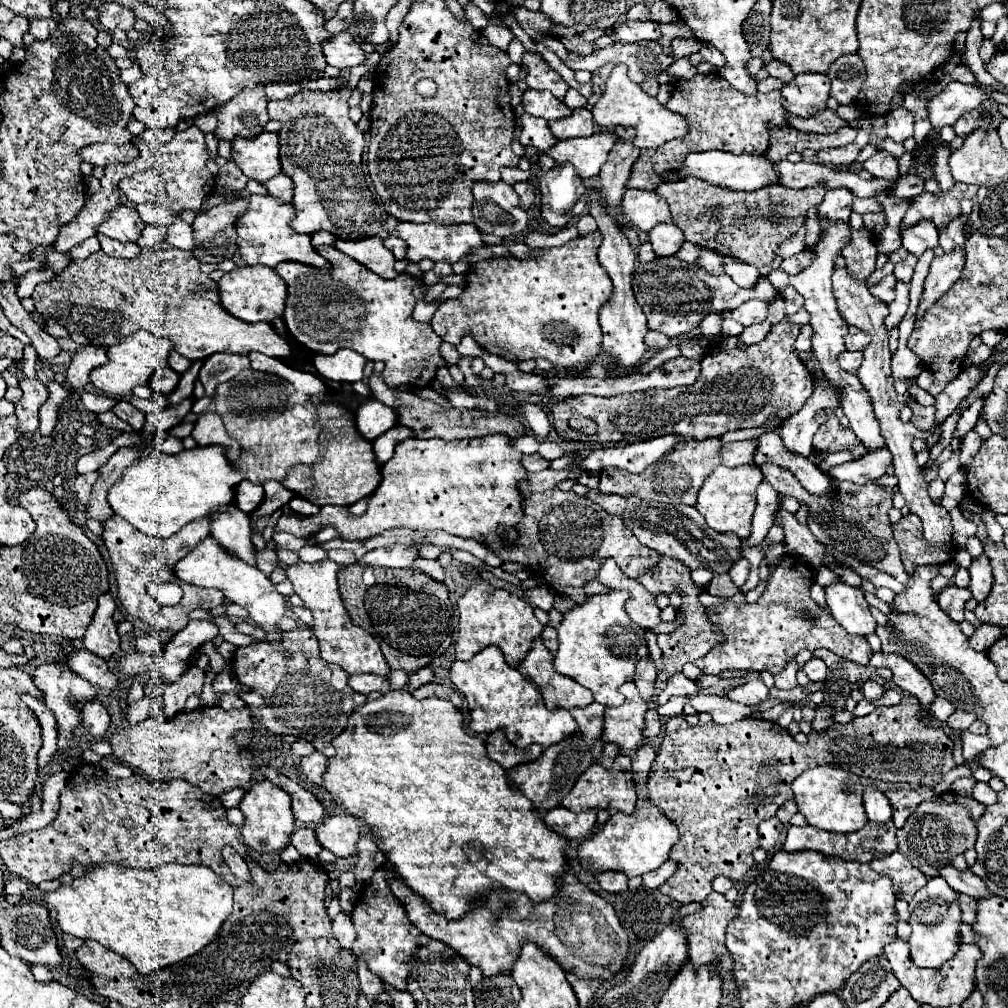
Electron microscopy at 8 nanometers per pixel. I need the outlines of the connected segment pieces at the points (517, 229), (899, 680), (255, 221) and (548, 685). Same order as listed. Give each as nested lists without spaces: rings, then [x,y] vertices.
[[[477,180],[473,184],[473,218],[483,234],[497,234],[505,240],[519,238],[527,226],[527,212],[519,206],[519,198],[507,182],[489,184]]]
[[[877,654],[877,656],[879,656],[879,660],[875,660],[875,664],[871,664],[871,666],[887,666],[887,668],[891,668],[893,682],[901,690],[905,690],[911,696],[919,698],[921,706],[927,710],[927,706],[935,698],[935,692],[933,692],[931,684],[929,684],[929,680],[925,678],[925,674],[915,664],[911,664],[905,656],[897,656],[897,654],[887,654],[887,656]]]
[[[241,190],[239,194],[249,200],[249,210],[237,220],[237,236],[239,236],[237,246],[241,250],[243,260],[249,266],[263,264],[263,266],[275,268],[281,262],[301,262],[301,264],[309,264],[313,268],[327,268],[329,266],[329,262],[323,256],[319,256],[317,250],[313,248],[311,236],[297,234],[289,226],[295,216],[295,210],[291,204],[283,204],[281,200],[277,200],[273,196],[249,194],[247,190]]]
[[[537,636],[537,640],[533,640],[533,648],[519,664],[519,670],[523,672],[523,676],[531,678],[535,684],[541,686],[545,704],[549,708],[561,706],[569,710],[569,708],[587,706],[593,702],[593,696],[587,688],[577,684],[569,676],[561,676],[555,670],[553,652],[545,648],[543,636]]]

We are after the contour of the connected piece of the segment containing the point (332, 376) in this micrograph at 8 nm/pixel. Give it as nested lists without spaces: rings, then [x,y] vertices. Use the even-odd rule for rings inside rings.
[[[337,350],[331,356],[315,354],[313,364],[317,372],[335,382],[359,382],[363,380],[363,368],[367,360],[353,350]]]

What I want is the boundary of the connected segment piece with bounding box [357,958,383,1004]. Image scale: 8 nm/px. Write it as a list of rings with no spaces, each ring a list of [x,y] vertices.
[[[357,958],[357,964],[359,964],[359,982],[361,982],[361,992],[365,994],[365,998],[369,1000],[369,1004],[375,1004],[377,1002],[377,996],[383,992],[383,984],[381,980],[367,970],[365,962]]]

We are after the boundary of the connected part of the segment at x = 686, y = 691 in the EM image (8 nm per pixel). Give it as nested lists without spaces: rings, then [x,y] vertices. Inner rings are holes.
[[[681,672],[679,674],[675,674],[675,676],[671,676],[669,680],[667,680],[667,688],[665,690],[661,690],[661,694],[659,694],[659,698],[661,698],[661,704],[665,704],[667,702],[667,698],[671,698],[671,696],[693,696],[693,694],[697,694],[699,692],[699,688],[697,688],[697,684],[693,682],[693,680],[689,680],[689,678],[685,678]]]

